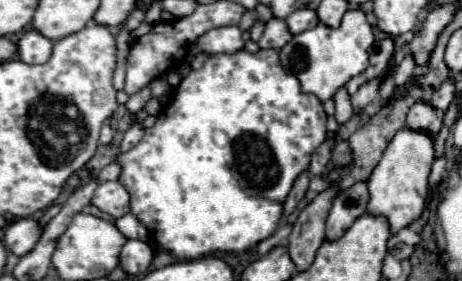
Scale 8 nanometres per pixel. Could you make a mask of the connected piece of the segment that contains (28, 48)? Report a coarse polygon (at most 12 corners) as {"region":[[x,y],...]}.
{"region":[[30,29],[18,41],[24,63],[46,63],[52,41]]}

